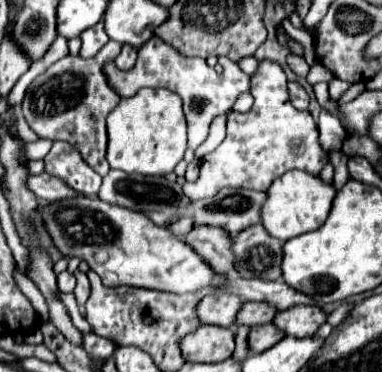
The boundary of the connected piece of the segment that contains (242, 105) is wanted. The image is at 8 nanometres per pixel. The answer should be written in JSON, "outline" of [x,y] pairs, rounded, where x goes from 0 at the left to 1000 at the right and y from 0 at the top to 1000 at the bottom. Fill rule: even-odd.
{"outline":[[[652,247],[636,250],[623,261],[607,293],[628,304],[644,304],[657,293],[662,274],[665,266]]]}

